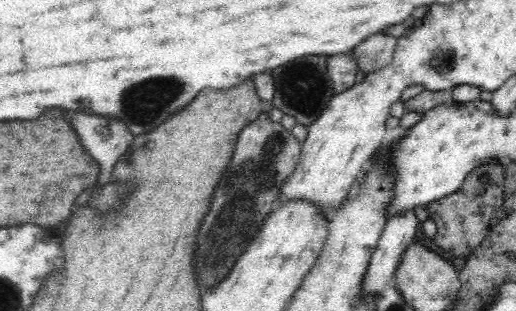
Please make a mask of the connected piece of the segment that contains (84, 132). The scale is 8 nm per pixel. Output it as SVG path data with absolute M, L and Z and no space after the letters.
M76 113L70 119L70 123L74 125L88 153L102 165L98 183L94 189L104 187L110 181L114 163L123 157L123 153L129 149L129 145L137 137L126 128L124 122L113 119L113 117L110 119L109 117L98 117L98 115Z

